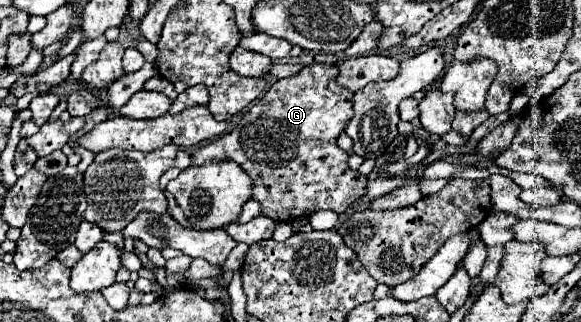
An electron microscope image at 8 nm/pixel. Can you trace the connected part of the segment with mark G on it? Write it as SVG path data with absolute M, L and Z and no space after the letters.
M309 65L299 75L279 79L273 83L261 99L241 117L241 121L219 139L197 147L191 153L191 165L205 165L211 161L235 161L253 179L253 199L261 205L263 215L273 221L293 221L313 215L315 211L331 209L345 213L357 199L367 193L367 177L349 169L349 155L337 147L337 137L353 117L351 99L353 93L337 83L337 67L333 65Z

